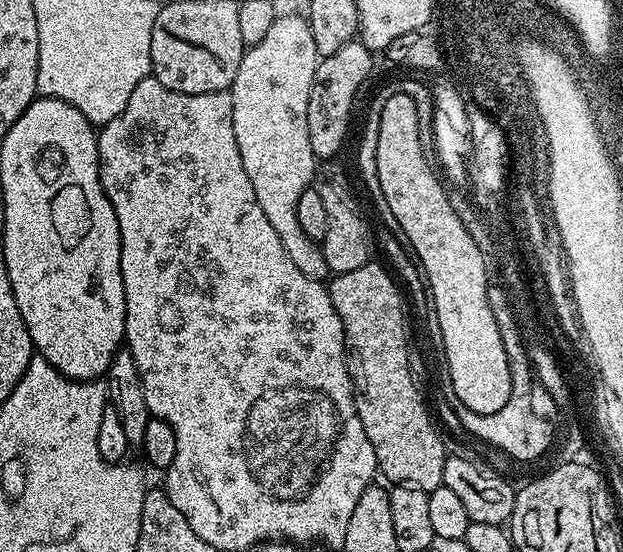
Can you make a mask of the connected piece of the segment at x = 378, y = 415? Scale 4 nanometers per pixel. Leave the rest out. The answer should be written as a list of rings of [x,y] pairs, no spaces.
[[[369,261],[362,269],[353,269],[351,273],[332,275],[327,284],[330,301],[342,321],[344,330],[344,350],[348,361],[348,376],[352,379],[352,396],[358,409],[358,421],[374,445],[376,466],[381,476],[389,479],[389,484],[402,487],[417,487],[431,492],[444,482],[444,461],[446,450],[441,432],[429,427],[427,412],[422,408],[416,391],[412,388],[405,366],[404,341],[400,327],[400,304],[396,292],[400,289],[393,272],[383,262]]]

